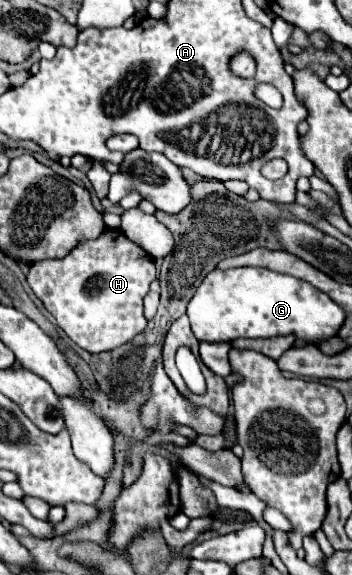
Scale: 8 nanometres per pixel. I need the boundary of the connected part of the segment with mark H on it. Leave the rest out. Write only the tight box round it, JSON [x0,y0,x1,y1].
[26,228,156,354]

